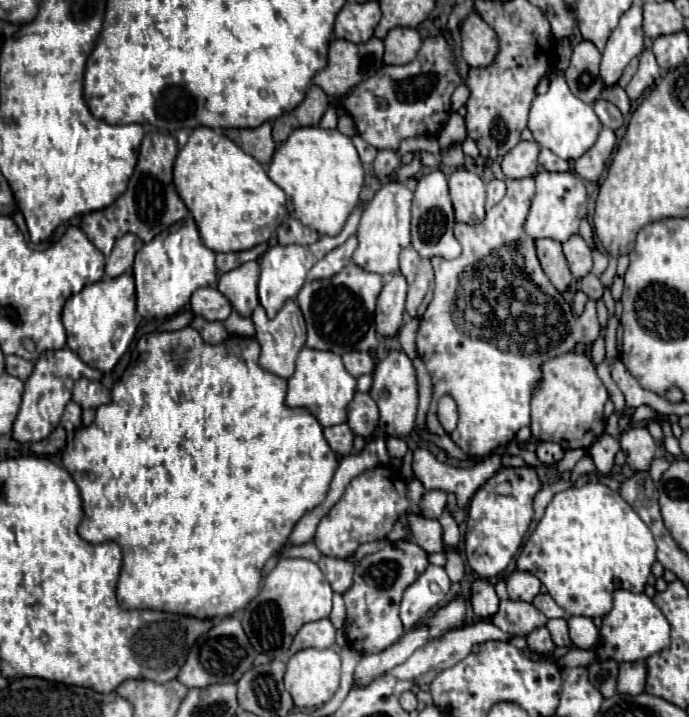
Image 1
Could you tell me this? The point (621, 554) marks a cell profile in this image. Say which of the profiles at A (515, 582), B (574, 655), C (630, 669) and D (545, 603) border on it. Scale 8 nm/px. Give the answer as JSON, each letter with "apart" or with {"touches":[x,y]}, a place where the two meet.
{"A":{"touches":[531,575]},"B":{"touches":[621,589]},"C":"apart","D":{"touches":[557,604]}}

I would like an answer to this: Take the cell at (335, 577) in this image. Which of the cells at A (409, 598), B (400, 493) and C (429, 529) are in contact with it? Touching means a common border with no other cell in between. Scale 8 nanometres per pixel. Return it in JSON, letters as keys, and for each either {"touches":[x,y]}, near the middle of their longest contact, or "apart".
{"A":"apart","B":{"touches":[334,557]},"C":"apart"}

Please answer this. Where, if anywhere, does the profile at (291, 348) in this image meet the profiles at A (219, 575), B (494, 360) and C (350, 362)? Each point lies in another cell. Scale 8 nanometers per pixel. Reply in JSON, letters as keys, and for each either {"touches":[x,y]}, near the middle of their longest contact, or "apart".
{"A":{"touches":[259,364]},"B":"apart","C":"apart"}

